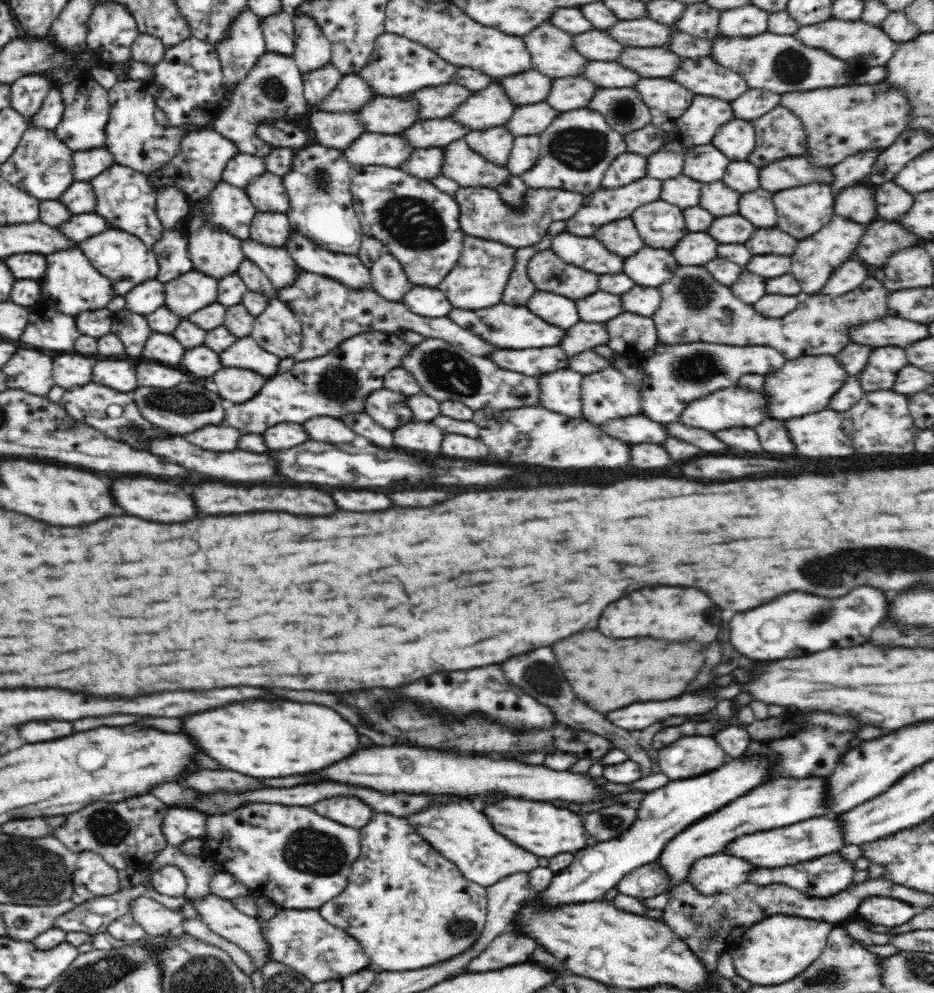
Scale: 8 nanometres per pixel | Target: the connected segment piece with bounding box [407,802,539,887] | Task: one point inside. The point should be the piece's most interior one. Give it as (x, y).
(460, 833)

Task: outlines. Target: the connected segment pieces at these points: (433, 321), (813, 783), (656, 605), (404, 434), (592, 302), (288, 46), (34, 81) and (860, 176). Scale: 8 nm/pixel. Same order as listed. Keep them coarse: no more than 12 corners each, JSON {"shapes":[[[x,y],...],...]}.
{"shapes":[[[298,267],[276,298],[303,339],[293,357],[328,354],[364,331],[412,330],[486,357],[496,346],[372,287]],[[824,777],[768,780],[677,834],[668,891],[737,838],[829,815]],[[656,586],[612,602],[604,636],[716,640],[720,608],[696,588]],[[412,420],[394,428],[394,444],[438,454],[444,432]],[[596,292],[576,300],[580,320],[606,322],[622,312],[620,298]],[[285,9],[260,18],[268,51],[290,55],[292,15]],[[26,74],[10,85],[10,106],[31,118],[52,83]],[[880,151],[856,153],[831,170],[835,195],[870,175]]]}

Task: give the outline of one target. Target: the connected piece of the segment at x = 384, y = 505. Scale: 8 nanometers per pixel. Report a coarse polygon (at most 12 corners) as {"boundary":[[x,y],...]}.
{"boundary":[[334,492],[344,510],[378,512],[392,508],[392,500],[380,492]]}

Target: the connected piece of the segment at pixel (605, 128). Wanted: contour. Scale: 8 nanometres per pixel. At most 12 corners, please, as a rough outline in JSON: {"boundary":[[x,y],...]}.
{"boundary":[[588,108],[557,113],[532,188],[592,194],[623,135]]}

